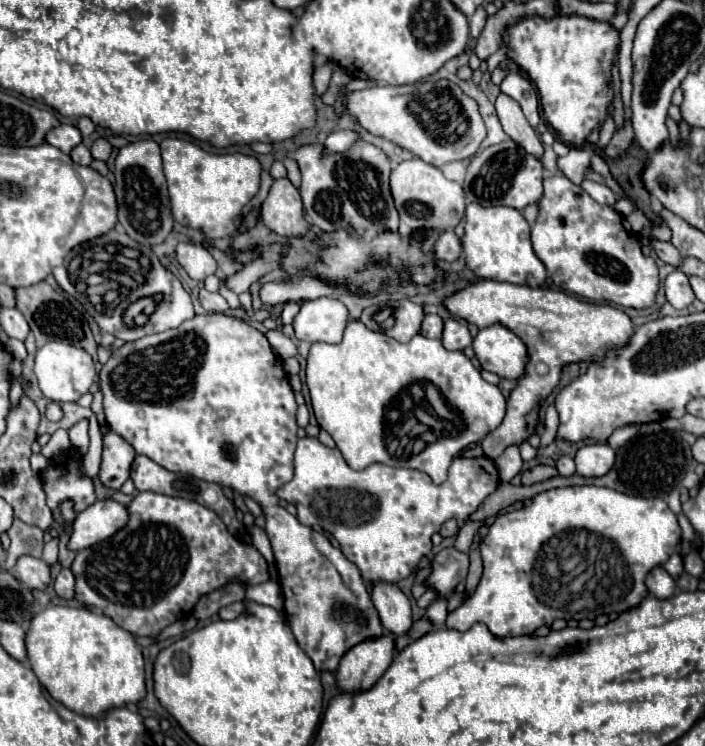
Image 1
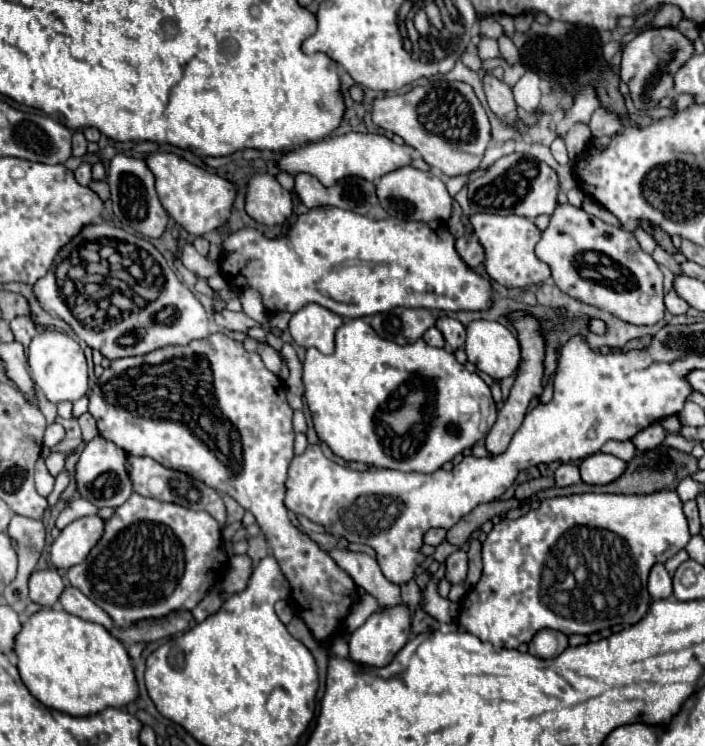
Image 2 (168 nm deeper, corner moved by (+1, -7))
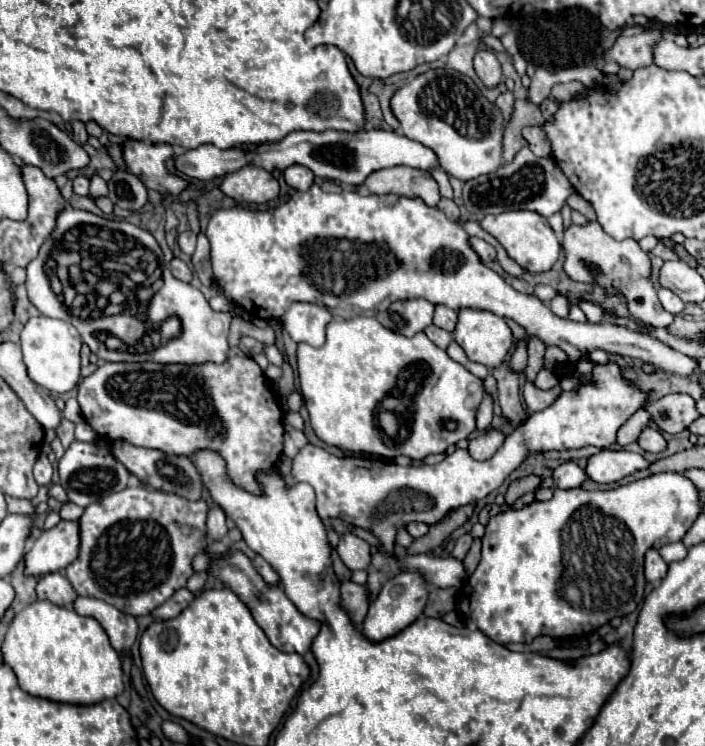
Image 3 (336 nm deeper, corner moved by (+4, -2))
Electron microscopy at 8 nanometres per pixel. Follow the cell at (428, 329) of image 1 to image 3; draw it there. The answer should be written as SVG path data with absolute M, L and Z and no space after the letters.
M436 325L426 327L424 333L426 333L428 339L430 339L432 343L436 343L440 349L446 349L446 347L450 345L450 341L452 341L452 333L448 333L448 331L444 331L444 329L436 327Z

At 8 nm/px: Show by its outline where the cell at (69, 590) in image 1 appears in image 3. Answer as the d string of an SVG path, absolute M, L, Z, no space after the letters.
M78 597L74 601L74 611L78 615L94 617L102 625L102 629L108 633L110 643L118 653L124 649L130 649L130 645L136 641L136 635L138 635L136 619L132 615L118 611L110 603L104 603L100 599L90 599L90 597Z

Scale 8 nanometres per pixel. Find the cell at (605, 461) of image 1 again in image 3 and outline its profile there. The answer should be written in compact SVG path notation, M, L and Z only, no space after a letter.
M602 449L600 453L588 459L586 475L598 483L614 483L646 467L650 467L650 461L646 461L646 457L640 453Z

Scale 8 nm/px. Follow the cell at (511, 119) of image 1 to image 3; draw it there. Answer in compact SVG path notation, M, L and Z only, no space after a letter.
M480 49L474 55L474 69L486 87L494 87L502 81L502 69L496 55L490 49Z

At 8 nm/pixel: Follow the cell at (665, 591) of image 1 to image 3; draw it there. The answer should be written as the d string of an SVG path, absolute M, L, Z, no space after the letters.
M648 549L646 551L646 561L644 561L646 579L652 581L652 583L658 583L666 575L666 571L668 571L668 565L660 557L660 553L656 549Z

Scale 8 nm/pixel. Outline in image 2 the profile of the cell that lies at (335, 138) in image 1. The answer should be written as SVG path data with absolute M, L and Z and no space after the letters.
M349 132L349 134L341 134L341 136L323 138L319 142L311 142L307 146L299 146L295 152L279 158L279 168L293 176L297 172L307 172L307 174L315 176L321 184L331 186L331 184L335 184L335 180L341 180L343 176L363 176L365 180L377 182L387 172L403 168L409 162L411 162L409 146L399 146L381 134Z

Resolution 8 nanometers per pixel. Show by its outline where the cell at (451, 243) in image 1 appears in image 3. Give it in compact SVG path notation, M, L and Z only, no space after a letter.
M472 237L472 239L470 239L470 243L472 243L474 251L480 255L480 259L482 259L484 263L488 263L488 261L494 261L494 259L496 259L496 249L494 249L490 243L486 243L484 239Z

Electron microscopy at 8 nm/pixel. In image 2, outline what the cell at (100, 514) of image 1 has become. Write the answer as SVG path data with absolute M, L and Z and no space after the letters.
M83 516L65 526L59 538L53 542L49 556L55 568L71 568L81 564L91 548L101 540L105 532L105 520L101 516Z

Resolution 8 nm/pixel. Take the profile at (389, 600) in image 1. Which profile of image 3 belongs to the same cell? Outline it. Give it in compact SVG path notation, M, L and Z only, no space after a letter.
M354 533L340 535L336 551L340 559L346 563L346 567L350 567L352 571L370 567L370 545L364 539L356 537Z

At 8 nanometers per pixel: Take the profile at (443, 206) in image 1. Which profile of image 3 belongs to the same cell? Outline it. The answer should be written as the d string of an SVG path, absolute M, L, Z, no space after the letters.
M388 167L374 171L366 177L364 185L370 193L396 193L396 195L420 195L428 205L438 205L438 183L428 171L416 171L412 167Z

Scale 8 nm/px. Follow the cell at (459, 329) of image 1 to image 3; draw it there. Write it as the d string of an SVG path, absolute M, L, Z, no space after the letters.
M436 305L436 313L434 313L434 325L436 327L442 327L442 329L452 333L456 327L456 319L458 319L456 311L452 311L450 307L444 307L444 305Z

